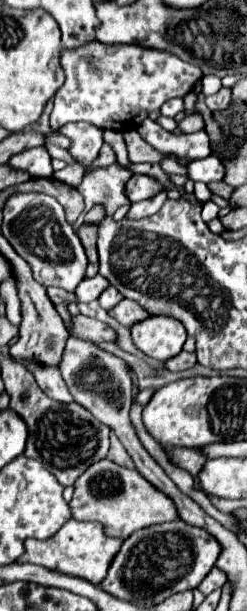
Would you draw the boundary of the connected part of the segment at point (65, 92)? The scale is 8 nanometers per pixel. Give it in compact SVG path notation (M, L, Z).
M97 39L75 49L63 49L61 67L65 71L65 83L53 97L53 131L69 121L85 121L99 129L115 131L137 129L149 113L159 111L165 101L185 97L201 77L197 65L185 63L173 53L147 49L137 43L107 45Z

